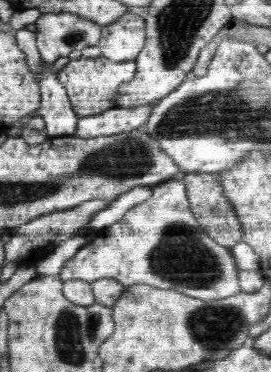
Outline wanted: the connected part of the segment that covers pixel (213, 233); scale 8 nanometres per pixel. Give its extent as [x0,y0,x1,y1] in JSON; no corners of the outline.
[181,173,244,249]

